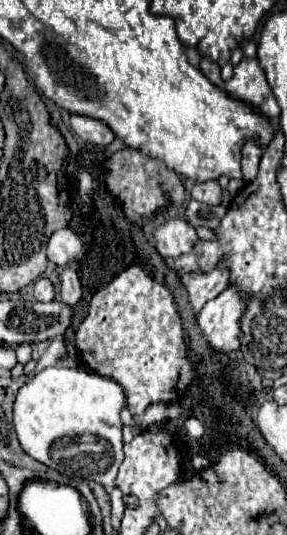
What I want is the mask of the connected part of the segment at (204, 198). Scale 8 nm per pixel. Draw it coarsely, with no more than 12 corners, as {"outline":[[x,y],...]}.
{"outline":[[218,181],[196,183],[190,195],[200,203],[219,205]]}

